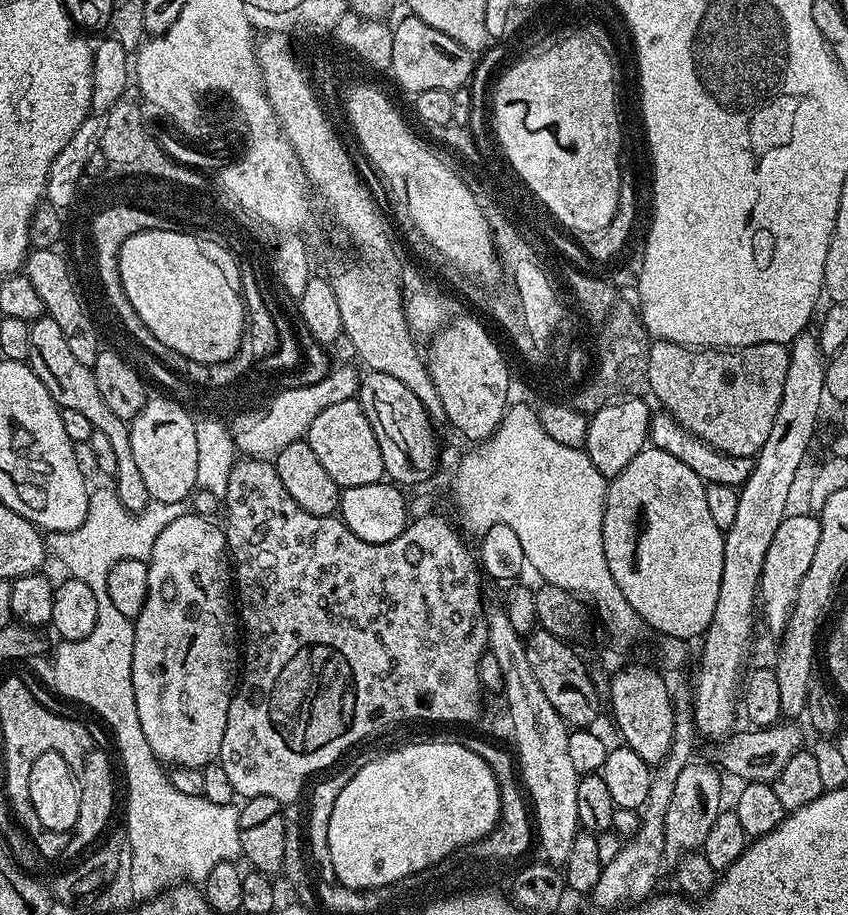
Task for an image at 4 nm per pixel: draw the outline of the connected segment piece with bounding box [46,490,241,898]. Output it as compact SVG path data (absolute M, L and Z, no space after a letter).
M93 491L88 497L88 509L86 510L86 518L82 522L82 526L78 526L78 530L70 530L69 532L50 532L46 536L46 547L56 560L65 568L67 575L71 579L84 583L89 590L94 593L94 599L98 602L98 618L94 621L94 630L90 630L90 634L86 634L86 638L81 640L60 640L57 643L56 653L52 656L52 683L56 696L63 698L65 701L73 700L76 704L85 704L92 712L97 712L104 719L106 727L112 731L112 736L116 739L116 748L120 751L120 764L124 767L124 780L126 789L131 793L131 803L127 810L128 825L128 844L131 847L130 862L126 866L128 872L128 884L132 887L132 892L136 898L151 898L160 895L166 888L171 888L174 884L181 882L202 882L210 874L210 870L214 870L214 866L218 866L218 862L226 862L227 860L235 861L241 855L240 851L240 814L232 804L219 804L218 802L210 802L204 795L195 796L194 794L182 794L178 790L174 790L174 786L168 780L168 772L162 767L159 760L156 759L154 750L150 750L150 742L146 742L146 734L142 734L142 722L138 722L138 702L134 702L134 682L132 681L132 667L134 666L134 621L126 618L126 614L120 613L114 602L110 598L110 594L106 592L106 578L110 574L110 570L118 562L123 560L143 560L147 561L154 550L154 542L158 542L158 534L162 534L162 530L166 530L166 526L170 526L170 522L174 522L174 518L185 515L185 502L158 502L149 499L147 506L141 512L131 512L126 510L126 506L122 506L120 497L115 491L108 492Z

